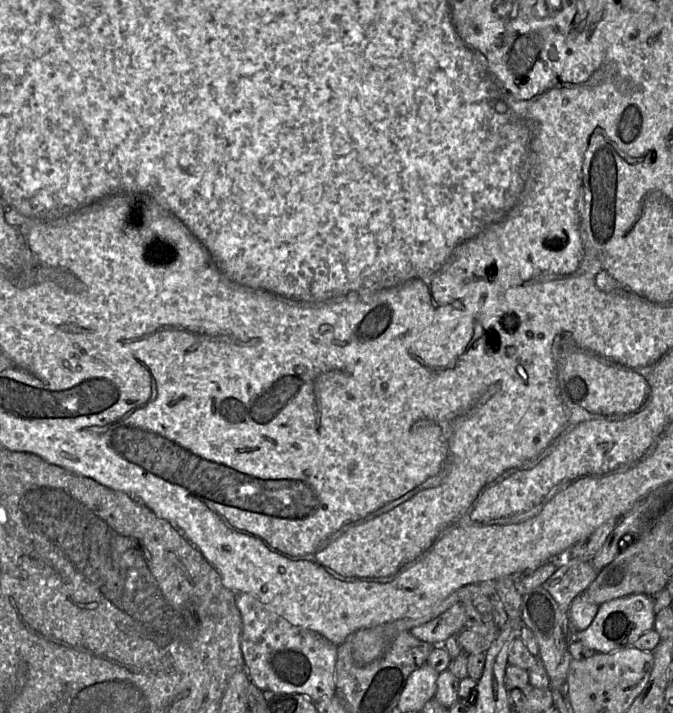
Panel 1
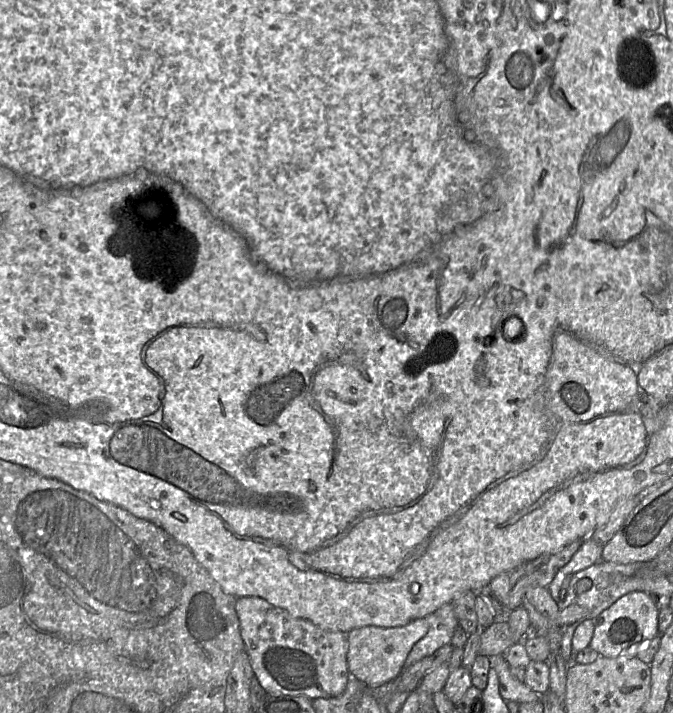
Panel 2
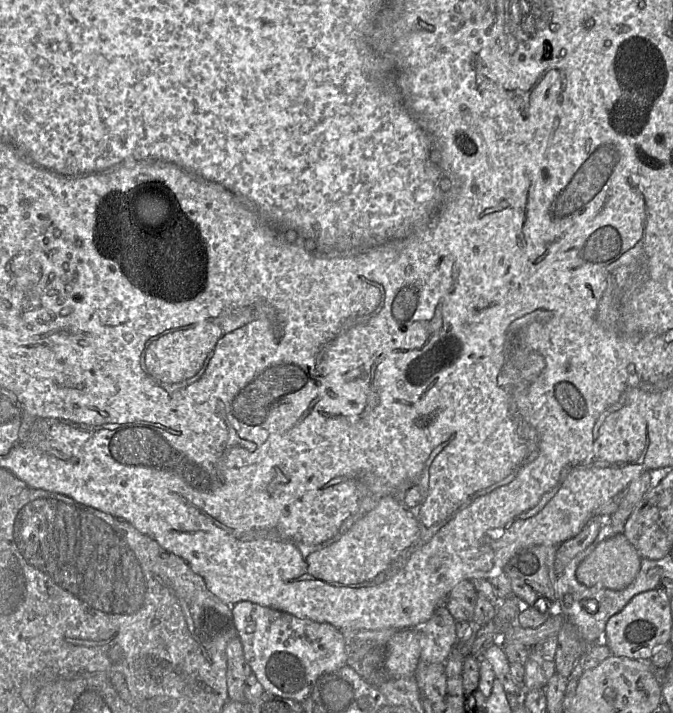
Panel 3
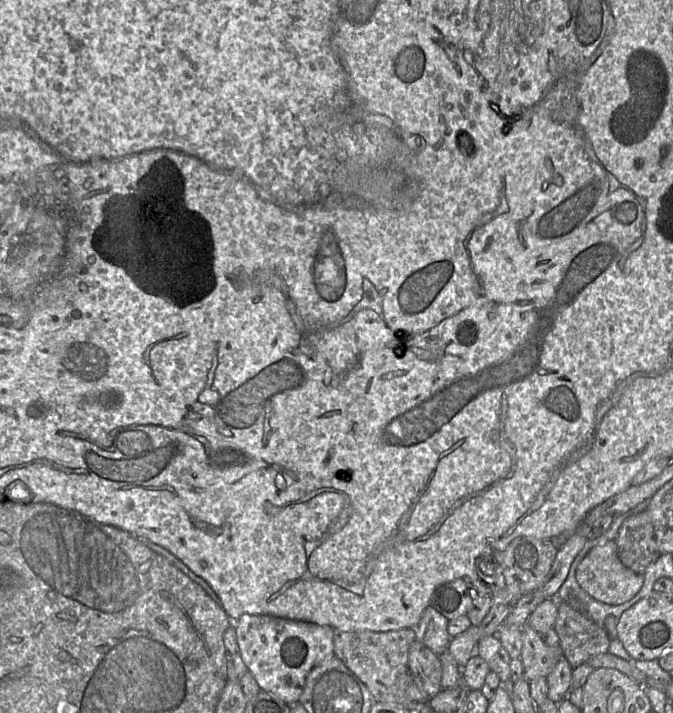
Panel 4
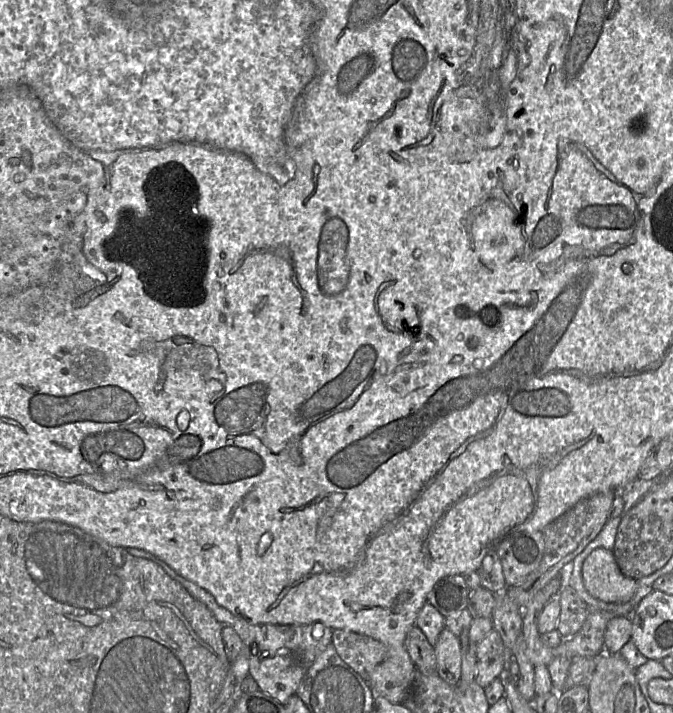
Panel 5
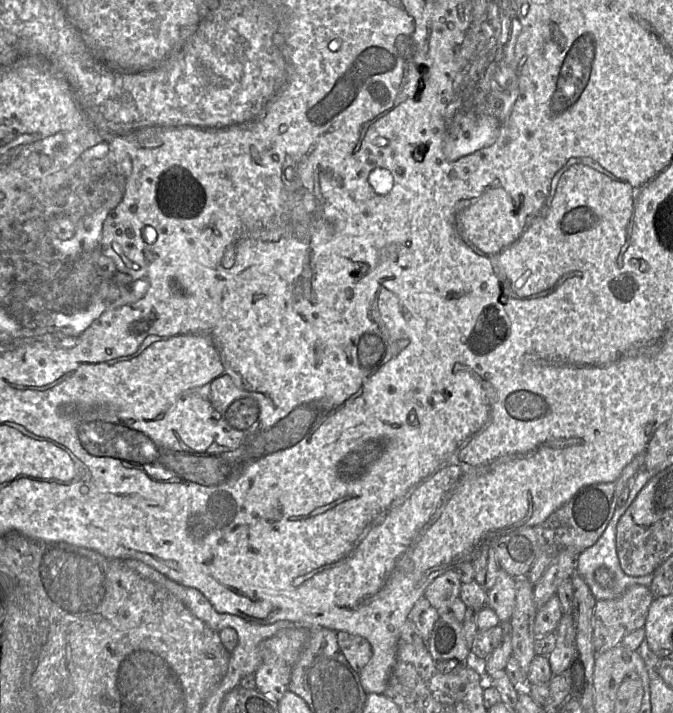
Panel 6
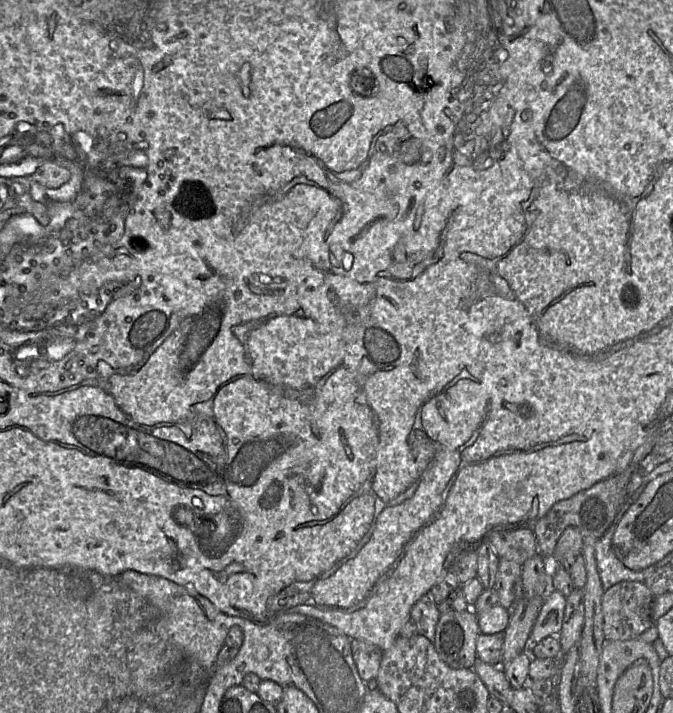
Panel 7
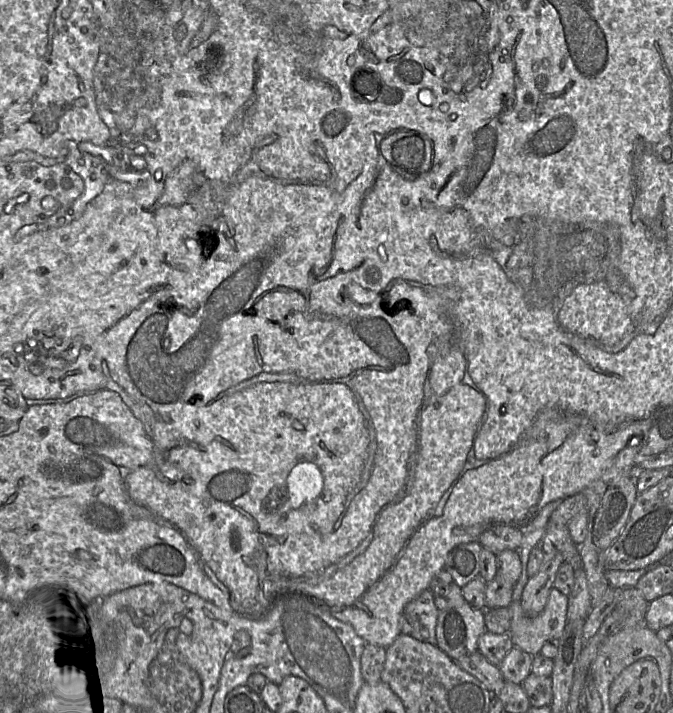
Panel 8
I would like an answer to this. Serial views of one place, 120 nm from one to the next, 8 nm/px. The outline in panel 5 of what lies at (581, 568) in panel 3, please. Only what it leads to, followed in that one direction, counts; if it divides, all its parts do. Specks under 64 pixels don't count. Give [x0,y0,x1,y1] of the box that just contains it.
[582,549,637,603]

